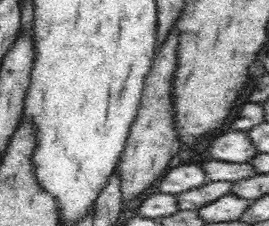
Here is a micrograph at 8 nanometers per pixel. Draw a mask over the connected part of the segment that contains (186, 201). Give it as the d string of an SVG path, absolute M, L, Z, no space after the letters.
M210 181L203 187L195 187L191 191L175 194L177 196L177 206L181 210L197 210L205 207L223 195L231 194L233 182L230 181Z

